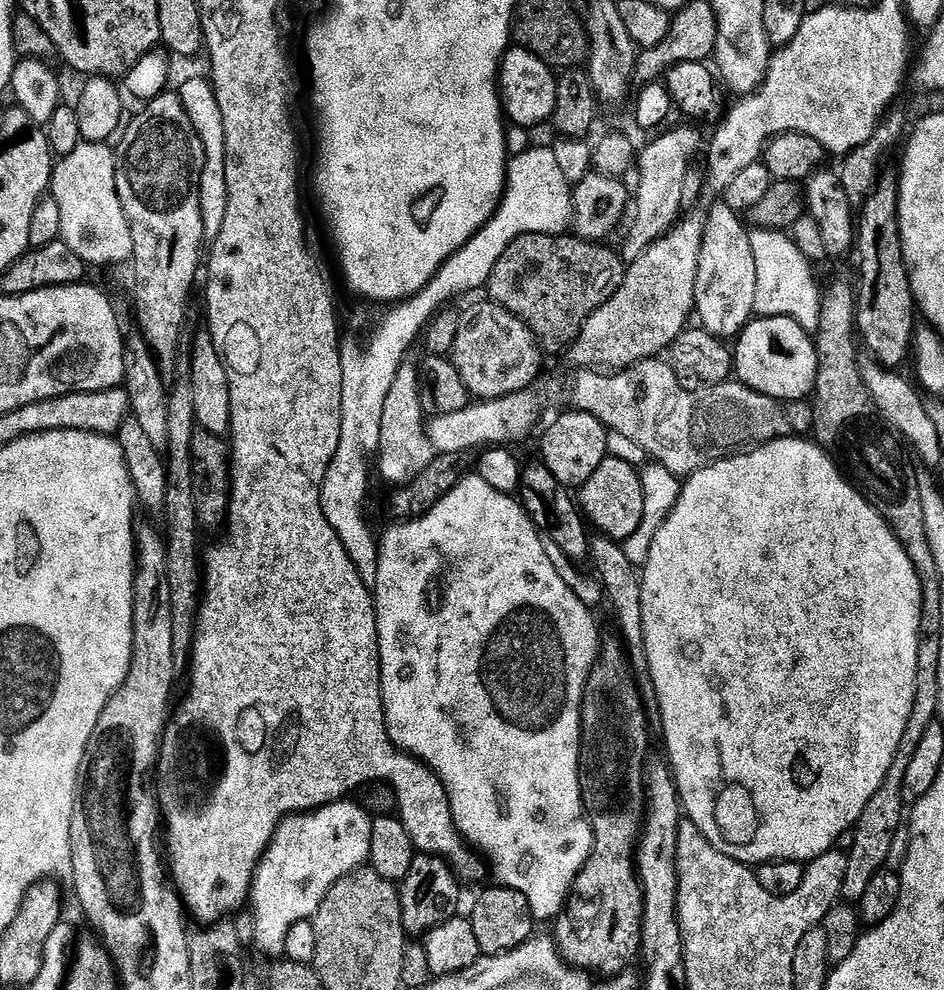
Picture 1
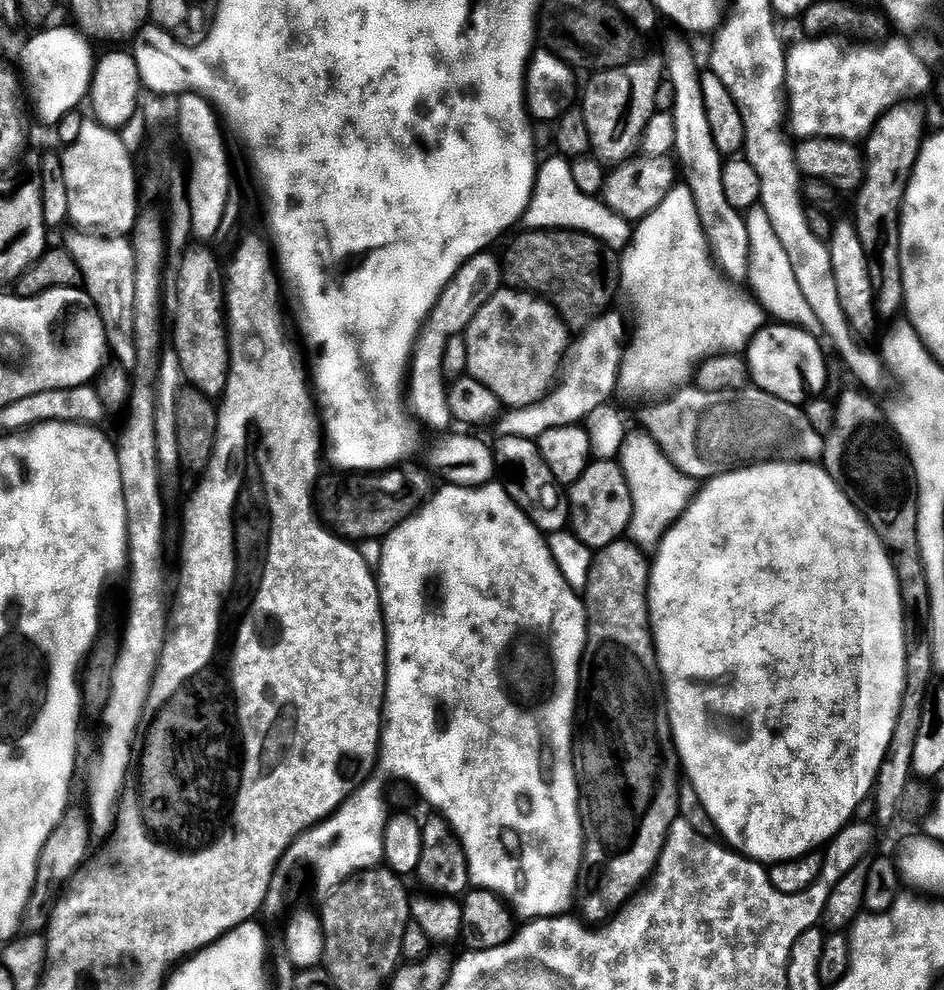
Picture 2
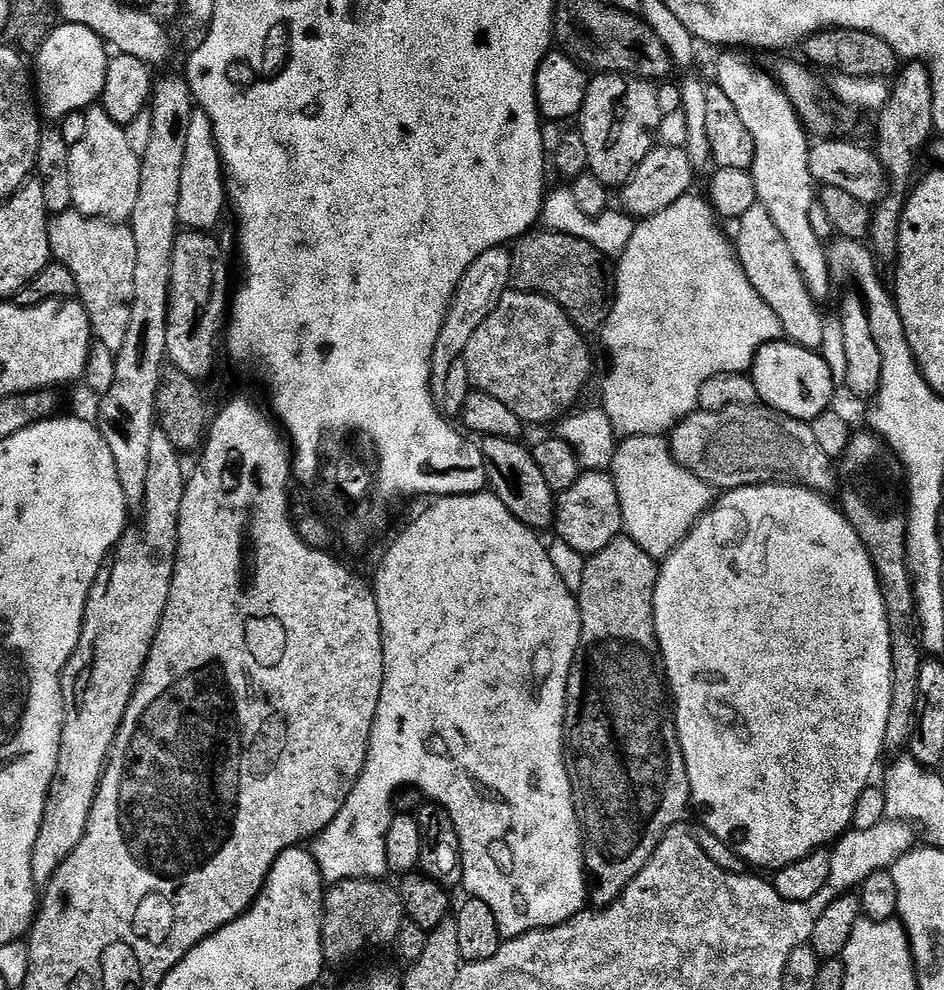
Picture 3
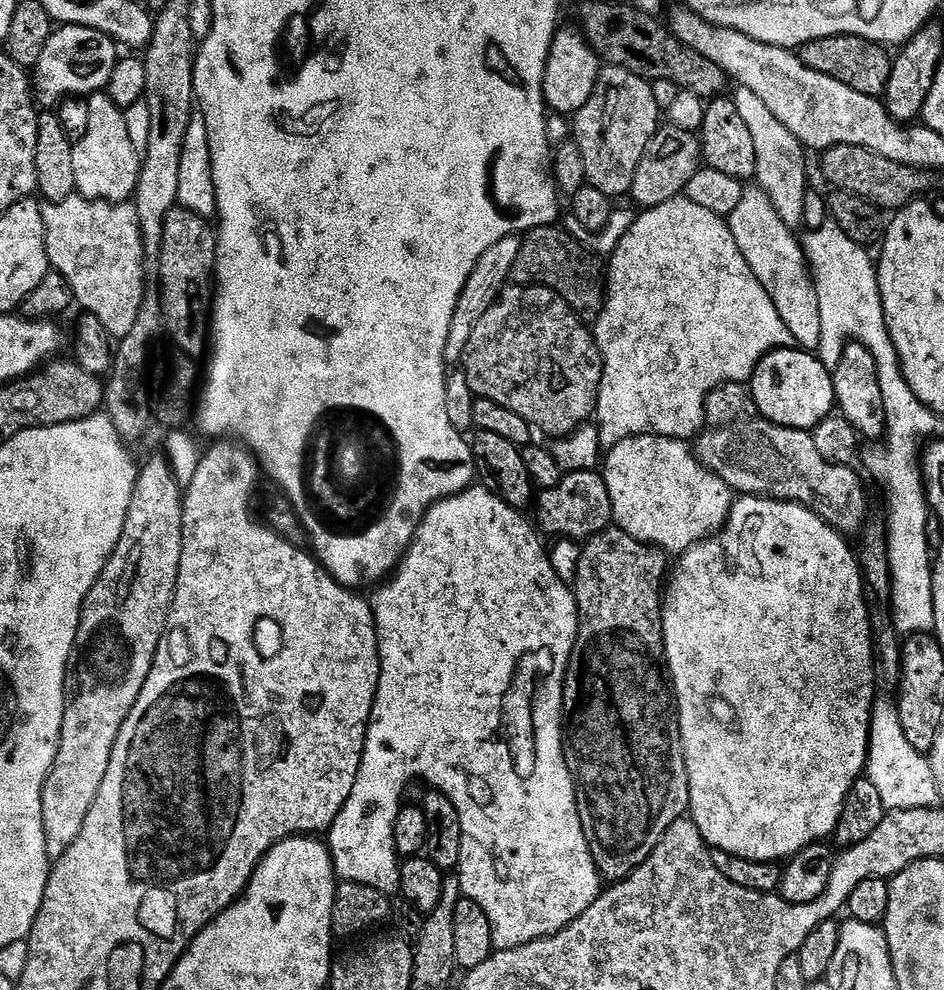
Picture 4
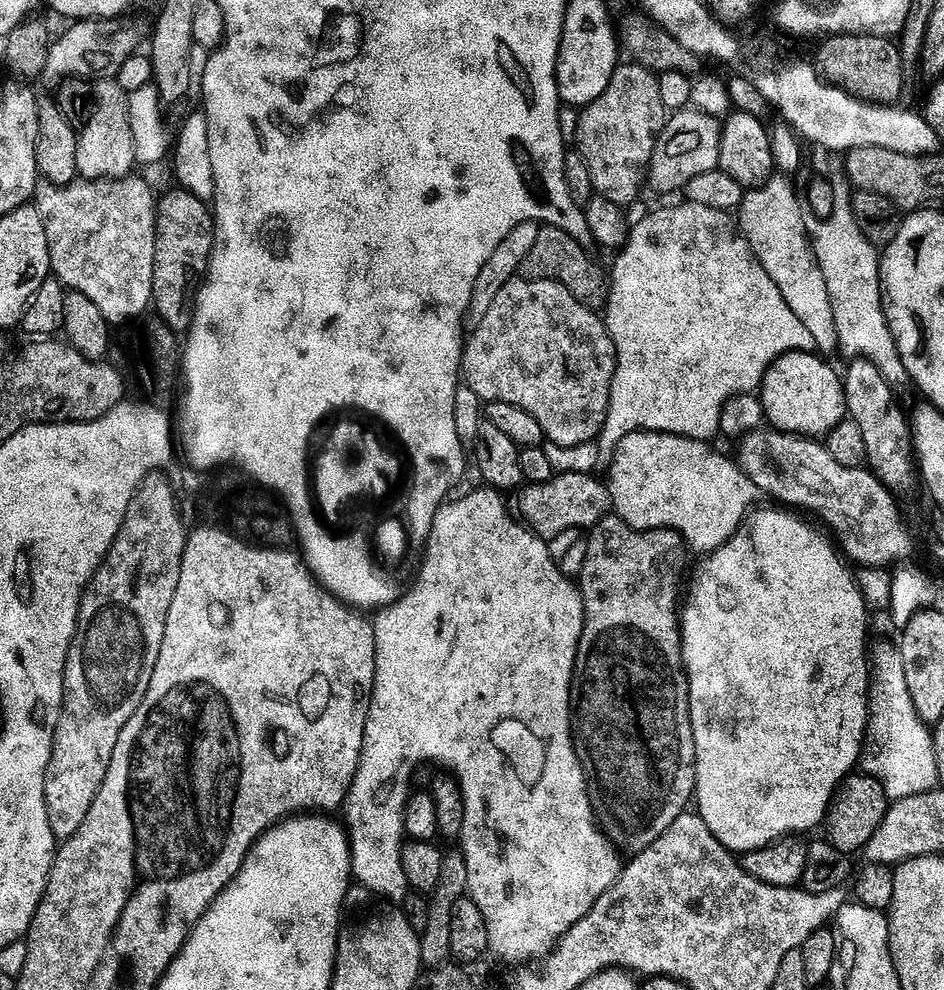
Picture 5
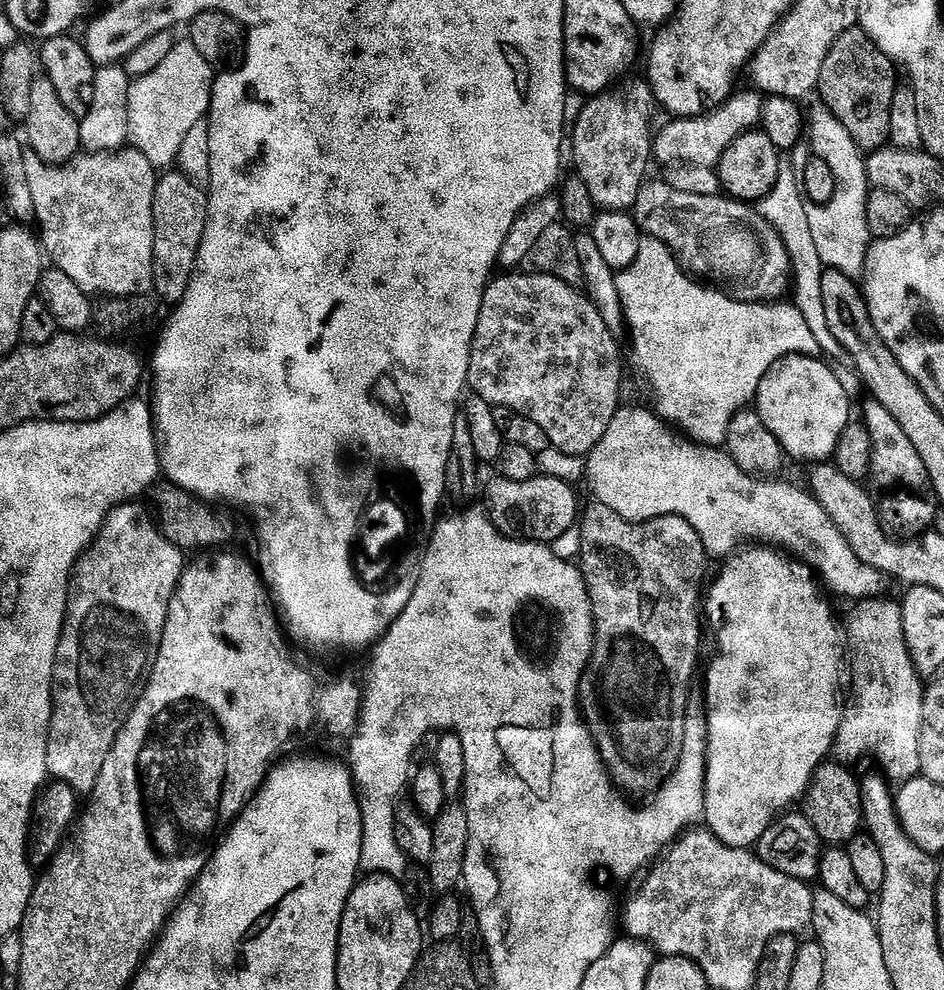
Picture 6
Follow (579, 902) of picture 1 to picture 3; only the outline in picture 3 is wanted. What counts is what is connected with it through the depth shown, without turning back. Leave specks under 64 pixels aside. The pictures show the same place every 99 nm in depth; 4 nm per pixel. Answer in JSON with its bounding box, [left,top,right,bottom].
[564,536,693,906]

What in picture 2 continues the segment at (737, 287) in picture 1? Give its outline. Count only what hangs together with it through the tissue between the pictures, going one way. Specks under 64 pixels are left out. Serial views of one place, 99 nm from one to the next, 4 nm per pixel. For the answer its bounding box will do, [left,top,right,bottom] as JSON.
[666,45,750,282]

